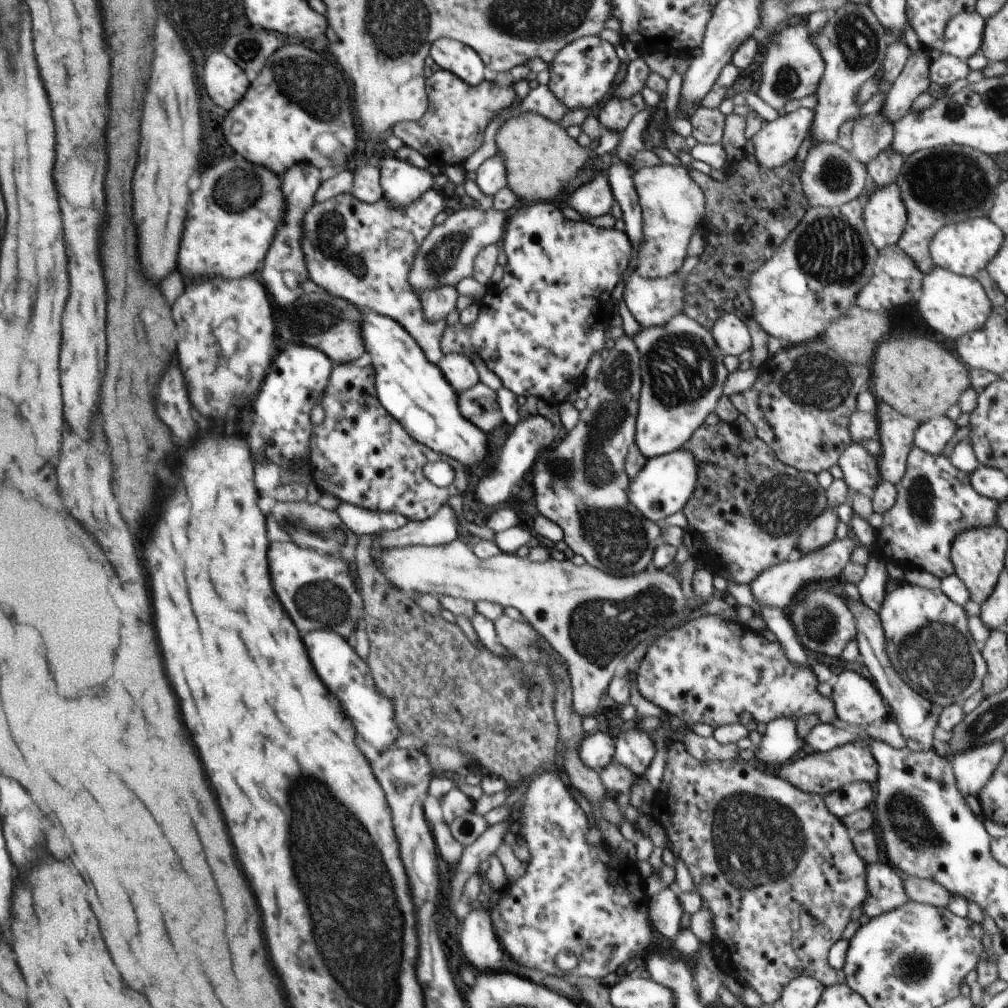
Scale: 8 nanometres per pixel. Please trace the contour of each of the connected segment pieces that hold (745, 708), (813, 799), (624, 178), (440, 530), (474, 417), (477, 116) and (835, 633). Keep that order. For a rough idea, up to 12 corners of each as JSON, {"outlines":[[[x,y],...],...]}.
{"outlines":[[[716,614],[652,640],[640,694],[691,728],[816,714],[812,667]],[[668,743],[668,842],[766,1007],[869,896],[823,797]],[[614,161],[607,178],[622,208],[624,233],[640,252],[642,210],[632,166]],[[449,505],[433,517],[380,531],[381,547],[438,546],[461,537]],[[478,382],[457,392],[462,416],[484,433],[505,421],[497,392]],[[443,69],[428,109],[391,134],[434,170],[464,164],[513,85],[470,86]],[[806,584],[785,612],[807,651],[836,658],[856,624],[844,597]]]}

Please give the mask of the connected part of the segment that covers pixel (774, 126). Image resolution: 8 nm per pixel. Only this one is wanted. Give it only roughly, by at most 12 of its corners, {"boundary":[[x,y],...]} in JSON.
{"boundary":[[805,107],[766,122],[749,141],[762,169],[797,156],[814,112]]}

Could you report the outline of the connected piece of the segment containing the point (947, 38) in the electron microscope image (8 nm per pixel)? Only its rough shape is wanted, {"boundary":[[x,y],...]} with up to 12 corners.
{"boundary":[[960,12],[946,26],[942,52],[967,62],[985,22]]}

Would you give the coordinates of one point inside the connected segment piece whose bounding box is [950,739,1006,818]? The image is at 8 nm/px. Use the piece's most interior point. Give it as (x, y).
(972, 768)

